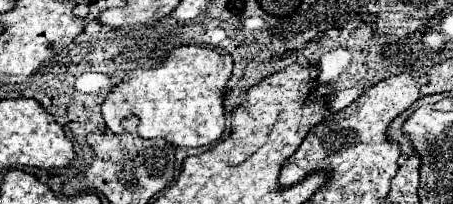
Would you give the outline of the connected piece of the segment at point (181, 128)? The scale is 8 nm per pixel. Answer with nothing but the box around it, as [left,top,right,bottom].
[101,46,233,146]

